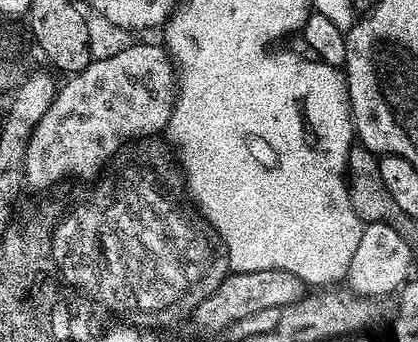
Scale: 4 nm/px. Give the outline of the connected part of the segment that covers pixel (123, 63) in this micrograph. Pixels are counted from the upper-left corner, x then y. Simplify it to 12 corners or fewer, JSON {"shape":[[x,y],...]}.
{"shape":[[161,42],[91,58],[57,88],[26,182],[93,180],[165,132],[178,76]]}

